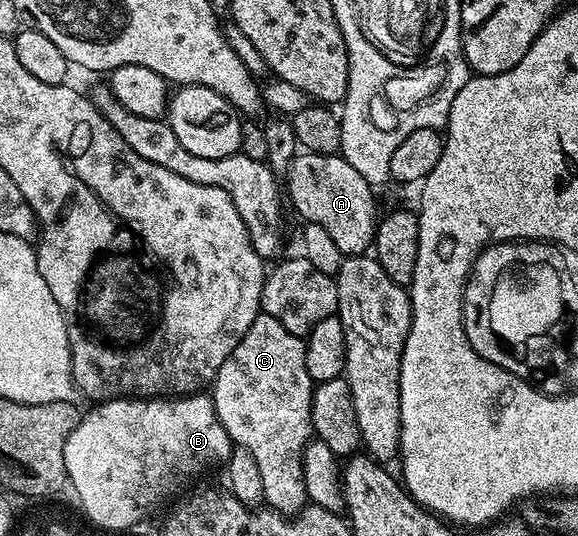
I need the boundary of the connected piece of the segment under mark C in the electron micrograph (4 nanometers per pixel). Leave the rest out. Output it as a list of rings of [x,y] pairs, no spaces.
[[[263,311],[250,323],[250,331],[242,335],[238,347],[230,351],[230,359],[218,367],[218,375],[210,386],[210,396],[214,411],[226,427],[233,446],[240,446],[250,451],[258,463],[262,475],[263,500],[277,513],[295,515],[304,508],[308,501],[306,487],[302,479],[302,455],[314,434],[311,423],[311,399],[314,382],[306,371],[305,338],[294,335]]]

